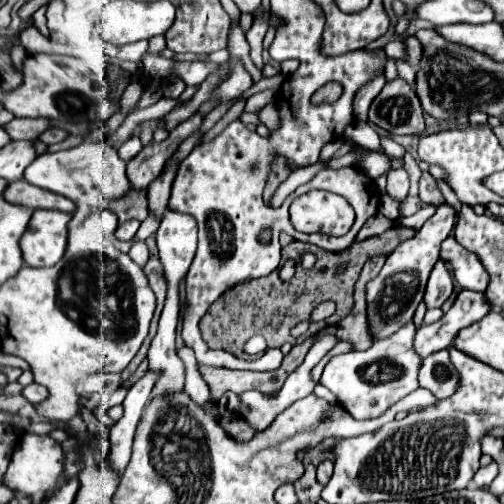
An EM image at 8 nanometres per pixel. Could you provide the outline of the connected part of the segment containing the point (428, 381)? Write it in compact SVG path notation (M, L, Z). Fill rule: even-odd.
M436 352L436 354L430 354L428 358L424 358L424 366L420 368L420 386L430 390L440 400L450 398L456 392L456 388L460 386L460 376L458 376L456 368L452 366L448 352Z

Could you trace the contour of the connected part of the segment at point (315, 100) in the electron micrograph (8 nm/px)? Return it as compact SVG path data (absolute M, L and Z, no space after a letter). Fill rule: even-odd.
M328 82L326 86L322 86L318 92L314 92L312 96L312 104L324 104L324 102L336 102L342 94L340 84L336 82Z

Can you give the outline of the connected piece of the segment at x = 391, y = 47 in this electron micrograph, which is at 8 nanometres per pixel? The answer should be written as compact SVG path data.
M394 40L394 42L390 42L390 44L386 44L386 54L390 56L390 58L396 58L396 60L402 60L402 62L406 62L408 60L408 54L406 54L406 46L404 46L404 42L402 40Z

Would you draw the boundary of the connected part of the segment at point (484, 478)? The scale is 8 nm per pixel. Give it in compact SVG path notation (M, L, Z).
M492 462L490 466L480 468L480 470L476 472L476 476L474 476L474 484L476 484L478 488L490 486L490 484L492 484L492 480L494 480L496 476L498 476L498 464L496 464L496 462Z

